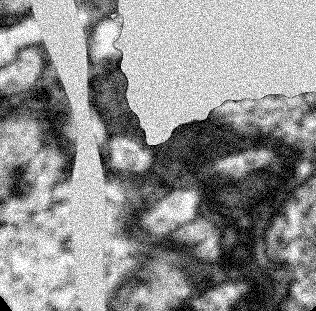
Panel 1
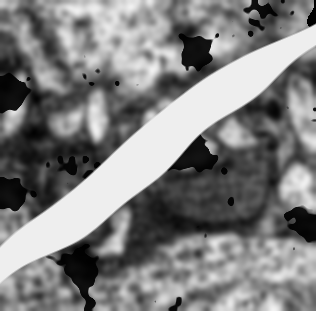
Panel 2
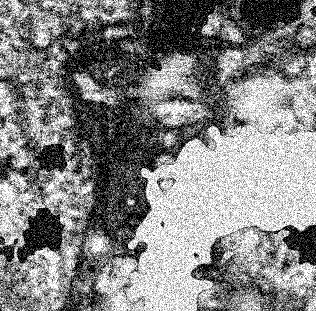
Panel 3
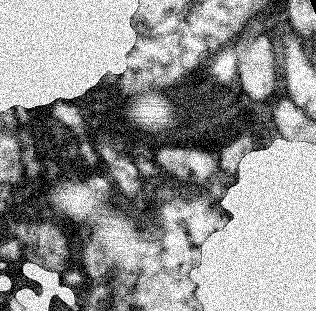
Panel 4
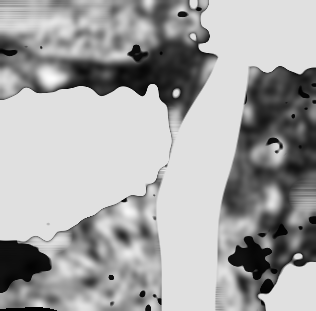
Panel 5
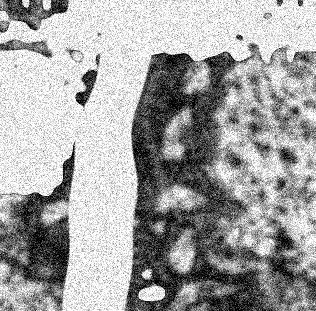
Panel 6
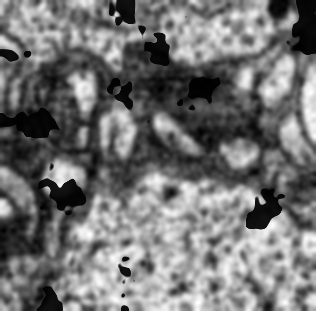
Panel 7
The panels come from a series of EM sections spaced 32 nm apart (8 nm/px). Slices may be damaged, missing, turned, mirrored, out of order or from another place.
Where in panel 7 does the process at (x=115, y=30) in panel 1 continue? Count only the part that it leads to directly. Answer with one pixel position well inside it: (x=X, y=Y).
(x=274, y=88)

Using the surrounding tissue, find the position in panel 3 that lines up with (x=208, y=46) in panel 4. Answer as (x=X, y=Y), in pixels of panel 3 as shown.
(x=73, y=233)

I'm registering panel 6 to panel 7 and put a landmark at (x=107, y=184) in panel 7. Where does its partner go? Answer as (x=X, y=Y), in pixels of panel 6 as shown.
(x=221, y=221)

